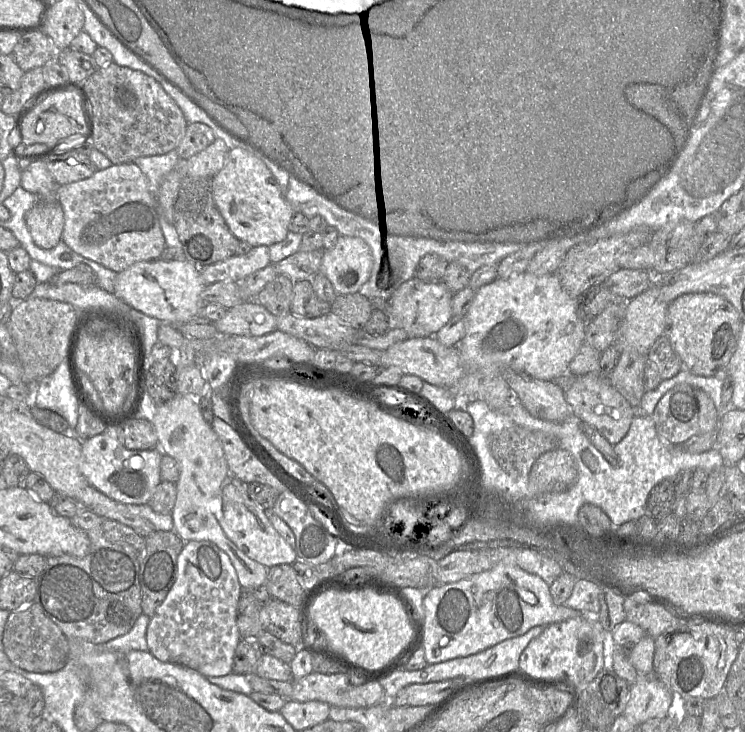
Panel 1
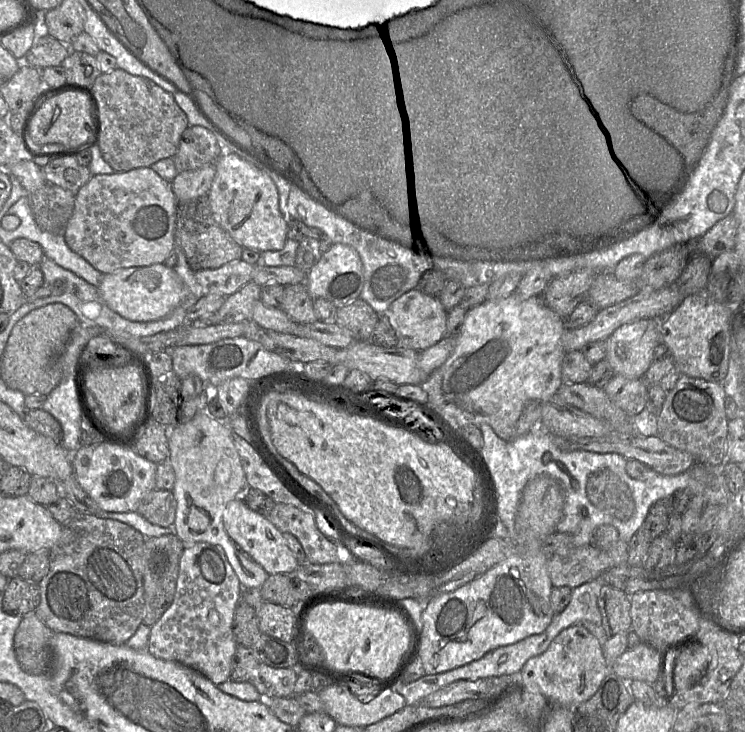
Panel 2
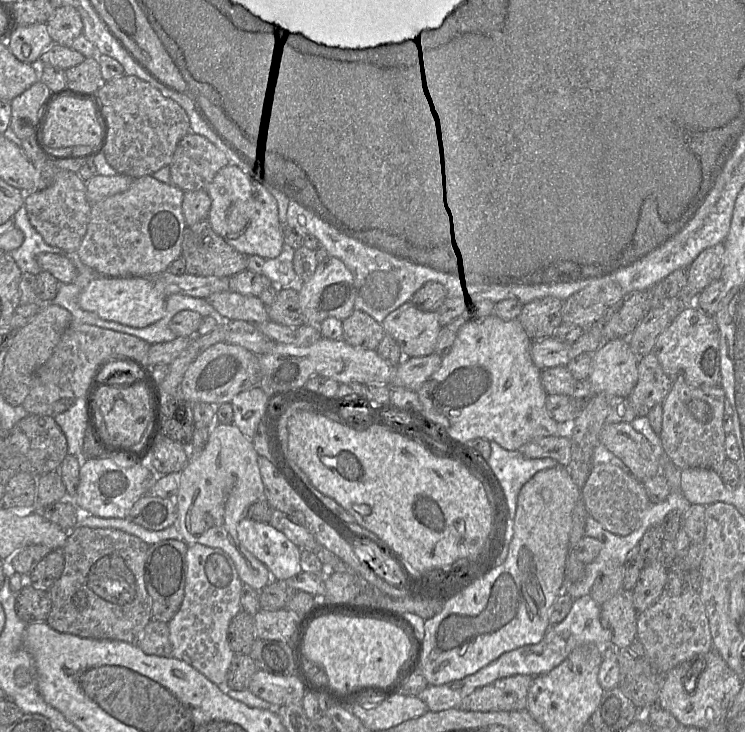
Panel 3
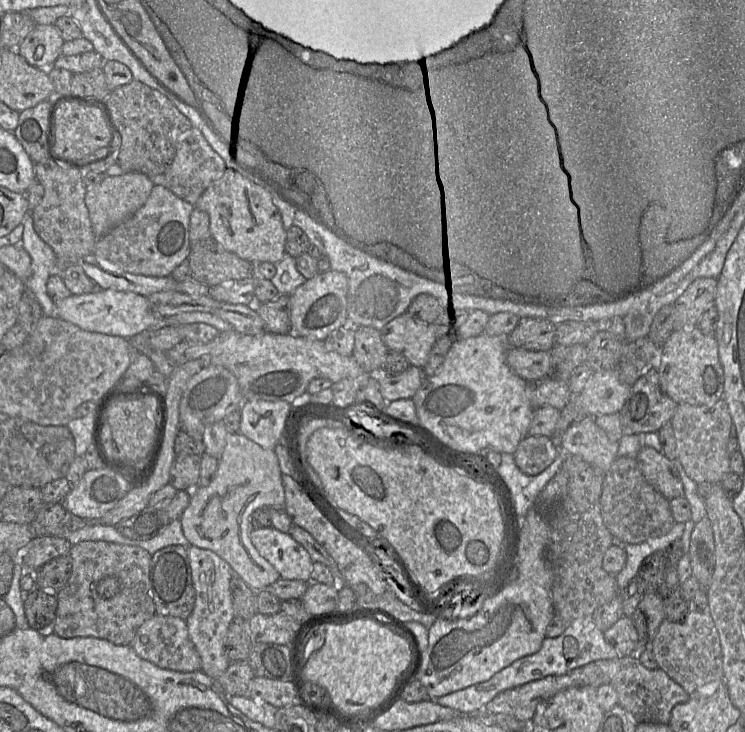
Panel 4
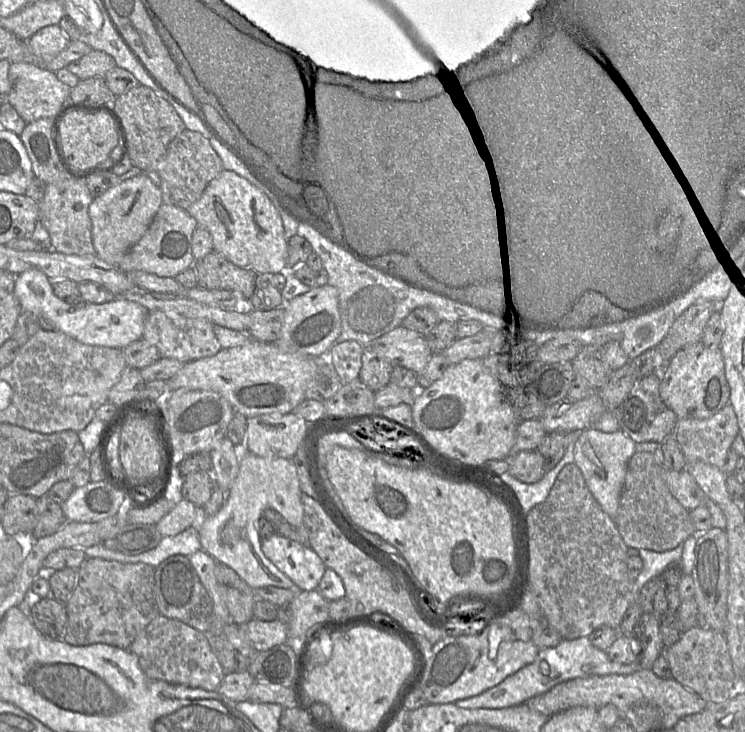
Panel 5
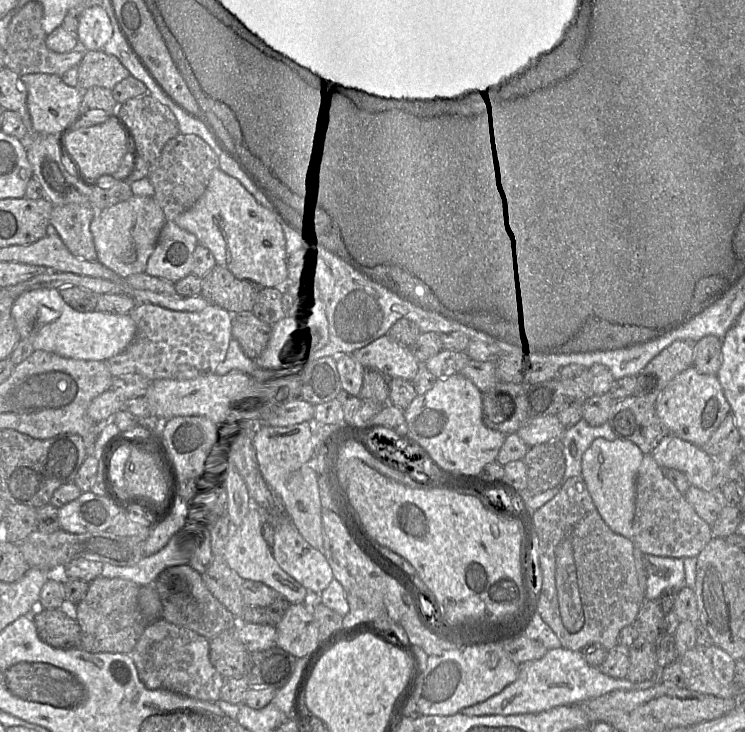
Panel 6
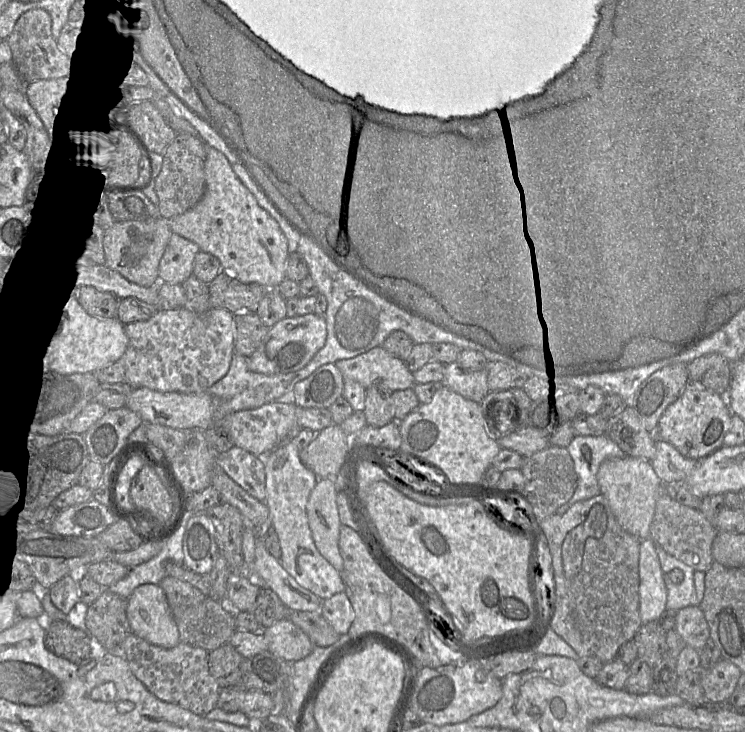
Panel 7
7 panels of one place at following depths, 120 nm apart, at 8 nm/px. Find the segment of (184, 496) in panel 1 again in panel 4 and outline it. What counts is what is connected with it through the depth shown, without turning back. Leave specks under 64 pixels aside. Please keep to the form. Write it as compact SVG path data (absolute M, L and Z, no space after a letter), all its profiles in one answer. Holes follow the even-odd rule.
M240 432L228 433L227 442L218 466L210 482L205 486L197 486L191 491L190 502L183 511L180 522L184 536L190 546L208 549L225 560L238 575L255 592L268 588L280 579L278 571L256 550L250 539L251 515L258 508L285 509L285 494L282 483L282 472L274 450L266 450L251 441Z

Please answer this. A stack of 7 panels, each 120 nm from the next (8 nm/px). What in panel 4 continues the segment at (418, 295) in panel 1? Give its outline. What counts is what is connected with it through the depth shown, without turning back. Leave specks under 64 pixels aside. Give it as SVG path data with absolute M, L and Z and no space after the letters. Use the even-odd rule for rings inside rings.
M407 311L391 320L381 330L381 338L390 351L402 354L412 366L424 368L429 354L436 342L435 326L417 317L412 317Z

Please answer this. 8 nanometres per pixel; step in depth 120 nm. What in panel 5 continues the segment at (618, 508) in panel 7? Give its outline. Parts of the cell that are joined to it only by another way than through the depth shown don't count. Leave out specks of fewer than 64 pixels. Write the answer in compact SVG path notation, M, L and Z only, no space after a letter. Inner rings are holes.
M591 427L586 428L575 443L574 463L580 469L595 500L613 520L619 507L628 462L635 453L636 442L620 430L607 433Z

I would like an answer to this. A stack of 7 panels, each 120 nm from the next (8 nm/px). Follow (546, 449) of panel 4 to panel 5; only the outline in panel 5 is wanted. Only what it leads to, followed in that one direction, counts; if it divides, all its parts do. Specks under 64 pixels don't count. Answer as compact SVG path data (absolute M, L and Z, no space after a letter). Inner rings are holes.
M536 449L519 451L514 456L509 456L509 459L504 459L504 460L508 460L508 464L509 464L508 471L509 471L509 473L513 477L515 477L516 479L518 479L519 481L521 481L523 483L531 484L531 483L538 482L546 474L545 459L542 456L542 454Z

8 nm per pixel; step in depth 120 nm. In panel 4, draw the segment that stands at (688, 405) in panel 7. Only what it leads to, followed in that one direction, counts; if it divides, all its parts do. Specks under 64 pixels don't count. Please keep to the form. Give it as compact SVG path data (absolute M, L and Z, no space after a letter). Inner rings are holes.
M698 326L675 331L669 336L659 350L658 371L662 391L677 404L711 406L723 397L724 374L716 337L702 333Z

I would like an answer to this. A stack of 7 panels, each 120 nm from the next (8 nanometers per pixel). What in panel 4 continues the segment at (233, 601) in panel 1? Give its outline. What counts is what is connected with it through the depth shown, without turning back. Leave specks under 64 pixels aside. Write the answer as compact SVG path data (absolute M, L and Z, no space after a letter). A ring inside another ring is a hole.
M189 546L187 553L195 590L194 608L186 619L188 634L201 660L199 671L219 681L230 664L224 648L224 639L228 627L236 617L230 590L234 572L225 560L211 550Z

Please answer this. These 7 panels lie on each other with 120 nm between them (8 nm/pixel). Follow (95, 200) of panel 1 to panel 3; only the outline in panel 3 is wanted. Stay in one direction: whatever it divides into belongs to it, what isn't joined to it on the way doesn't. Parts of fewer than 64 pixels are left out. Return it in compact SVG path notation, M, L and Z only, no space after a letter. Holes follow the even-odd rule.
M153 176L133 179L126 191L91 204L87 231L77 256L98 275L109 277L153 277L167 271L169 265L181 257L187 227L182 213L183 194L184 191L178 187L162 183Z

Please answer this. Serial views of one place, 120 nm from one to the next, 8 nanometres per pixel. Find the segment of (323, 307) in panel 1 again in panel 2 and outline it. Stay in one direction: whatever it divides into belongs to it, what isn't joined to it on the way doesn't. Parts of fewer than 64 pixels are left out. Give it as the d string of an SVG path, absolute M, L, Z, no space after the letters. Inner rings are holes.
M304 283L285 286L280 308L298 324L309 324L318 320L314 299Z

